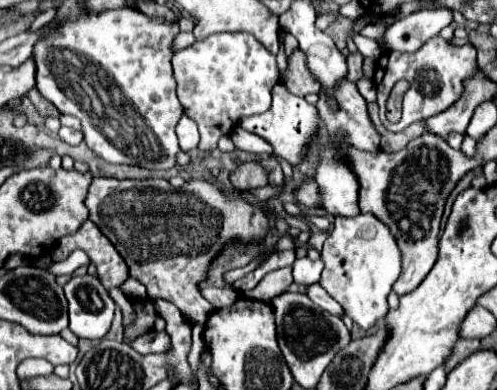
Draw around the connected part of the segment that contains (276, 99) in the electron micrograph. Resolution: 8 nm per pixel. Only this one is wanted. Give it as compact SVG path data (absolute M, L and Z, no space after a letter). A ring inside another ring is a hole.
M277 83L272 89L270 110L266 110L264 114L258 114L258 116L242 118L242 122L244 122L244 130L248 130L252 134L258 134L266 142L270 142L274 146L274 152L278 156L282 156L284 160L288 160L292 166L296 166L304 160L304 156L308 154L310 144L314 140L314 134L320 126L316 106L310 106L304 98L290 94L282 83Z

